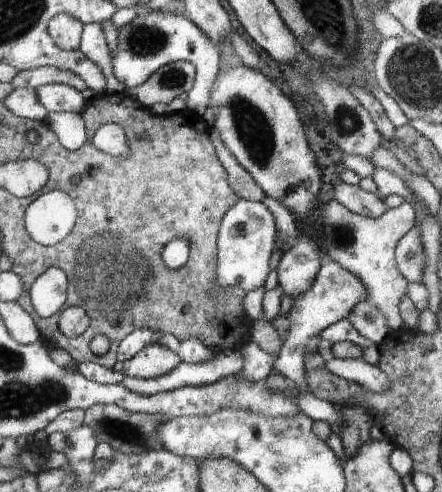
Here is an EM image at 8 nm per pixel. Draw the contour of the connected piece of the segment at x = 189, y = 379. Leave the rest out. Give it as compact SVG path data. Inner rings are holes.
M238 348L225 349L214 358L201 363L182 362L167 374L157 378L125 376L122 384L140 396L153 396L158 392L172 392L184 386L205 386L214 381L240 372L244 358Z

